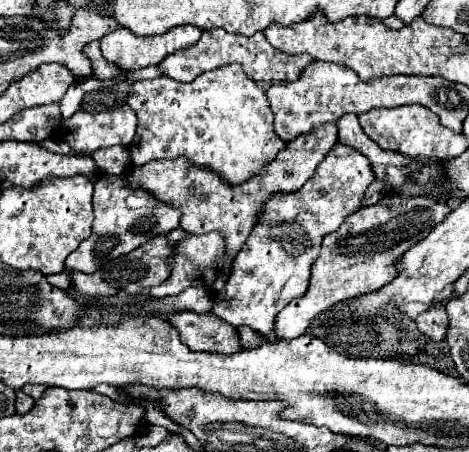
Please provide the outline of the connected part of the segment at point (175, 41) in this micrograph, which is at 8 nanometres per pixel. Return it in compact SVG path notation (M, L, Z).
M177 26L177 28L167 30L165 34L137 36L127 28L119 28L119 30L103 36L99 42L101 42L101 52L103 52L105 60L119 64L123 70L141 70L141 68L147 68L153 64L161 64L169 54L197 44L197 40L201 38L201 32L203 30L197 26Z

